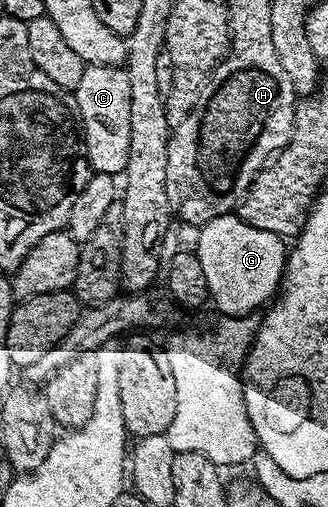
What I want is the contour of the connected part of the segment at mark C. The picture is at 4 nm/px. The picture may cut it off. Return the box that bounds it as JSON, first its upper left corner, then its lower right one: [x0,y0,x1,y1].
[72,65,128,175]

